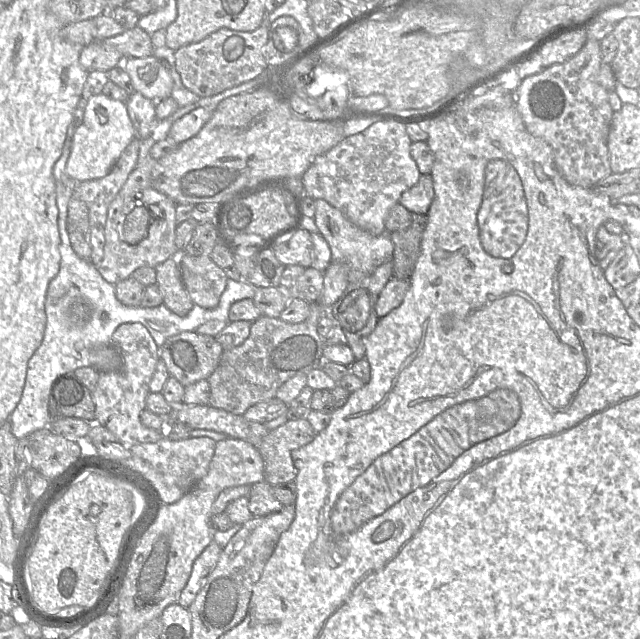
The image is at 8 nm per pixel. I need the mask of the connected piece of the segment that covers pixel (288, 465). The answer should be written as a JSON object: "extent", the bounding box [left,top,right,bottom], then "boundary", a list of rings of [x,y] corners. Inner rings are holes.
{"extent":[257,419,316,486],"boundary":[[[306,419],[288,420],[269,431],[257,448],[264,462],[264,481],[272,486],[294,481],[291,452],[310,443],[316,434]]]}

